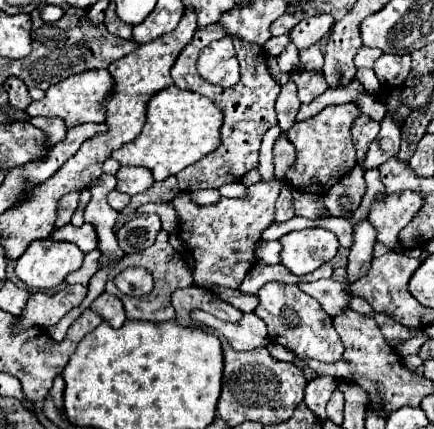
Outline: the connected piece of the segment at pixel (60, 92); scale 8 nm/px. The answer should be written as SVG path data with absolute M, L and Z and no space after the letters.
M106 69L82 71L78 75L70 75L58 85L52 85L46 91L46 97L40 101L32 101L32 105L26 111L30 117L38 117L38 115L62 117L68 127L76 127L82 123L102 123L106 119L106 109L102 107L102 103L104 99L108 99L108 93L112 91L114 91L114 79Z

